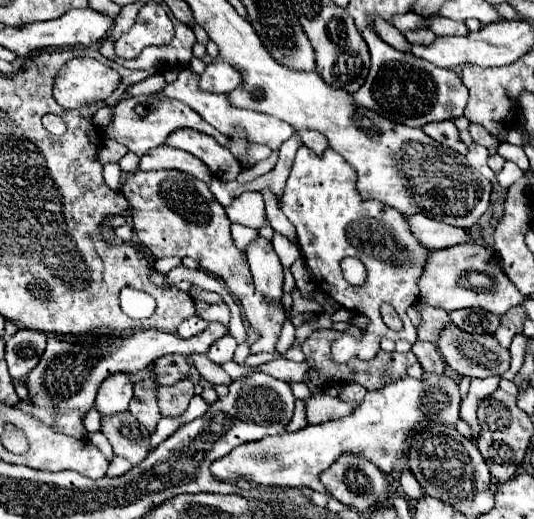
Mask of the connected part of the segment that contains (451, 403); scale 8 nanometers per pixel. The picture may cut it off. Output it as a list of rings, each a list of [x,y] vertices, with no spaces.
[[[425,375],[423,381],[405,377],[397,383],[385,385],[379,391],[369,391],[363,403],[347,417],[307,425],[295,433],[283,431],[281,435],[239,445],[227,457],[215,461],[215,465],[211,465],[211,473],[219,481],[229,483],[247,479],[265,487],[309,487],[323,493],[325,487],[319,477],[325,469],[329,469],[329,465],[343,455],[363,455],[385,475],[391,475],[393,471],[401,469],[415,433],[419,433],[423,425],[429,425],[431,421],[455,425],[459,421],[459,403],[459,387],[451,377]]]

